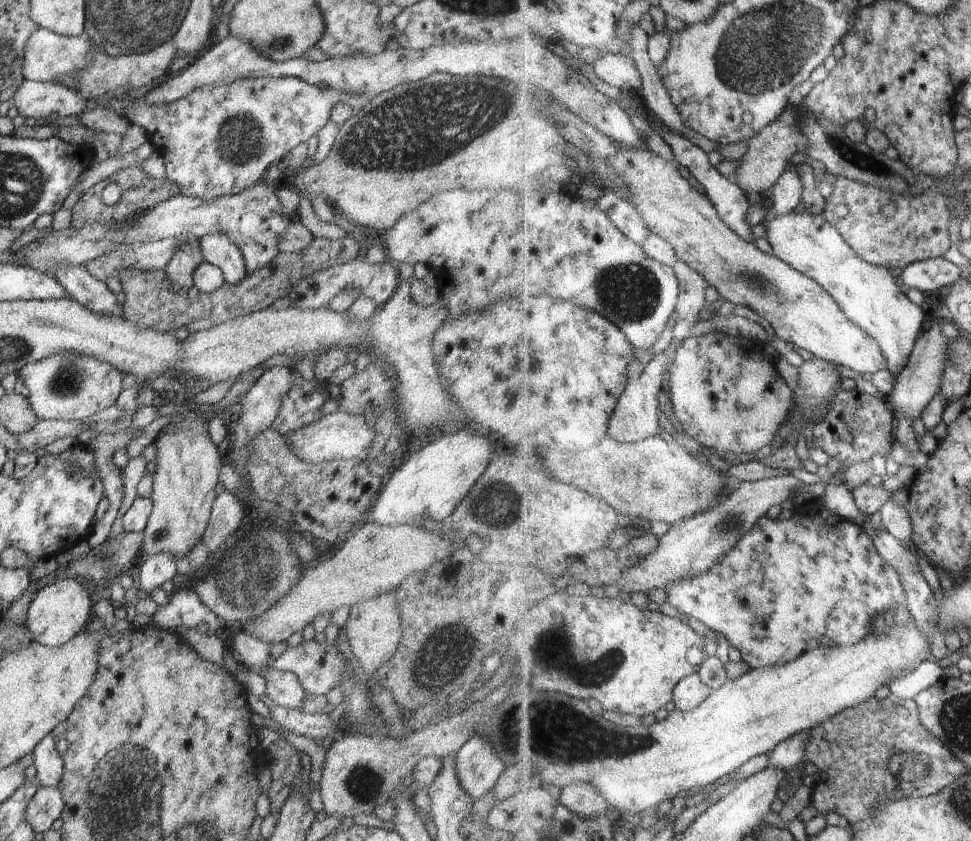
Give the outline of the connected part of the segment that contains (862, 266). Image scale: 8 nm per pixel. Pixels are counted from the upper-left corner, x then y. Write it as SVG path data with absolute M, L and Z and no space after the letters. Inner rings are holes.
M772 198L768 204L770 214L764 224L774 252L826 287L846 311L848 318L878 339L886 358L889 358L890 370L896 375L900 374L909 364L918 339L930 324L928 310L908 298L901 279L894 276L891 268L862 258L838 227L826 220L824 212L814 215L792 211L779 215L772 213Z

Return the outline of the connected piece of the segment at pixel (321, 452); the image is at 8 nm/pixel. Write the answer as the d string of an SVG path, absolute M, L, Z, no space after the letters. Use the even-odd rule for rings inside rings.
M342 411L320 417L317 421L295 430L284 438L287 447L307 463L320 464L322 461L356 459L370 448L374 428L369 429L364 416L351 415Z

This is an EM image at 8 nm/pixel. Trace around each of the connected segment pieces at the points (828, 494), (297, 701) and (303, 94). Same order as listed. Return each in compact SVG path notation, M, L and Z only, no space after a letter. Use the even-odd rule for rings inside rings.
M828 483L822 500L825 508L829 508L830 512L837 512L842 517L846 516L848 521L855 522L856 525L864 526L864 522L869 522L872 518L861 511L855 494L846 485Z
M272 663L267 667L267 674L263 676L266 681L265 694L277 705L299 710L308 695L299 678L291 672L276 670Z
M258 77L242 79L228 86L205 86L167 105L139 101L132 107L122 109L122 116L126 116L131 123L144 126L150 140L154 134L162 138L160 156L164 159L166 176L178 186L180 194L212 200L238 194L262 181L270 166L282 160L300 143L306 143L314 134L317 135L330 122L332 109L338 103L357 111L368 101L368 97L359 97L332 87L320 89L317 85L308 84L299 78Z

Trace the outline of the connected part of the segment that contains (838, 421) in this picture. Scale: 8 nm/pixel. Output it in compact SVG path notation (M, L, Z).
M858 389L840 391L826 420L814 428L814 440L822 445L832 456L851 464L871 461L876 454L884 458L891 454L895 440L898 415L888 401L880 400L877 395Z

